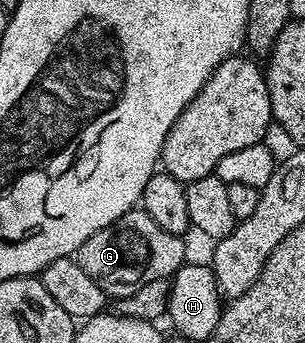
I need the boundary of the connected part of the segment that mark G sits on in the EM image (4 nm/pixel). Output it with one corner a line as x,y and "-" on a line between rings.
134,210
111,222
111,226
103,226
103,230
91,234
91,238
79,246
75,258
83,271
99,282
106,297
116,298
135,294
135,290
147,286
147,282
169,280
186,263
185,242
180,236
167,234
167,230
143,210

